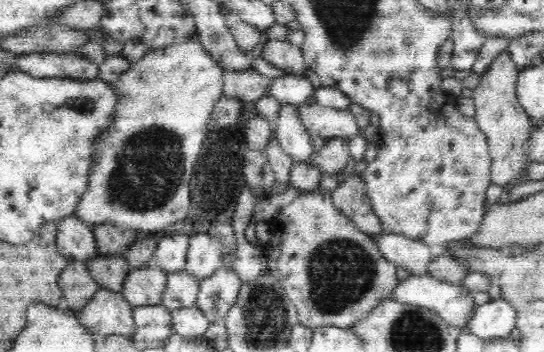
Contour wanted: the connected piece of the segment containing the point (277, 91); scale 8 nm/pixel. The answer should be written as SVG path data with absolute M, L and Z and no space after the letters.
M284 74L273 80L268 88L268 95L272 95L280 103L298 105L308 100L315 93L315 90L304 76Z

